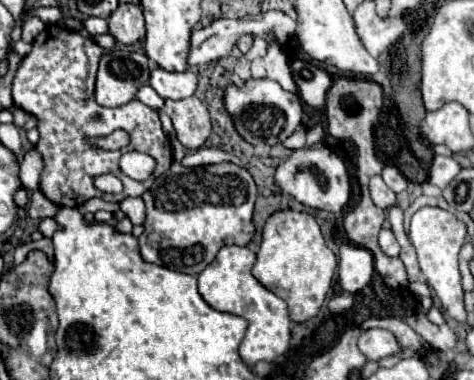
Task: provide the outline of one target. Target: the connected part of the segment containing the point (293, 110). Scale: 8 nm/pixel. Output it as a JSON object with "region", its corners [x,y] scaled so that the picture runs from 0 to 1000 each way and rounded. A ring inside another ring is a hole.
{"region":[[[530,205],[513,226],[496,226],[496,221],[475,226],[470,279],[479,300],[492,311],[500,353],[534,384],[542,379],[576,384],[576,379],[597,374],[627,342],[627,332],[635,326],[635,305],[639,305],[631,253],[597,237],[584,216],[568,205],[546,205],[546,211]]]}

